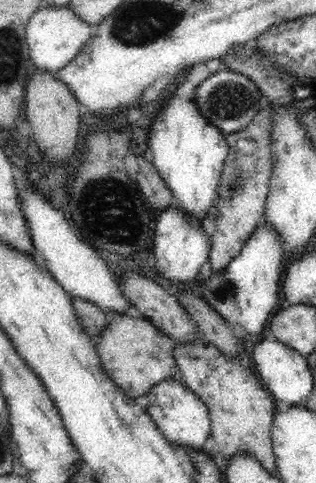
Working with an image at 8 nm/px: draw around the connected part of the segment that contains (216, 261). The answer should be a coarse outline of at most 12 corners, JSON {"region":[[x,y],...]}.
{"region":[[271,104],[226,134],[211,274],[265,217],[273,171]]}

